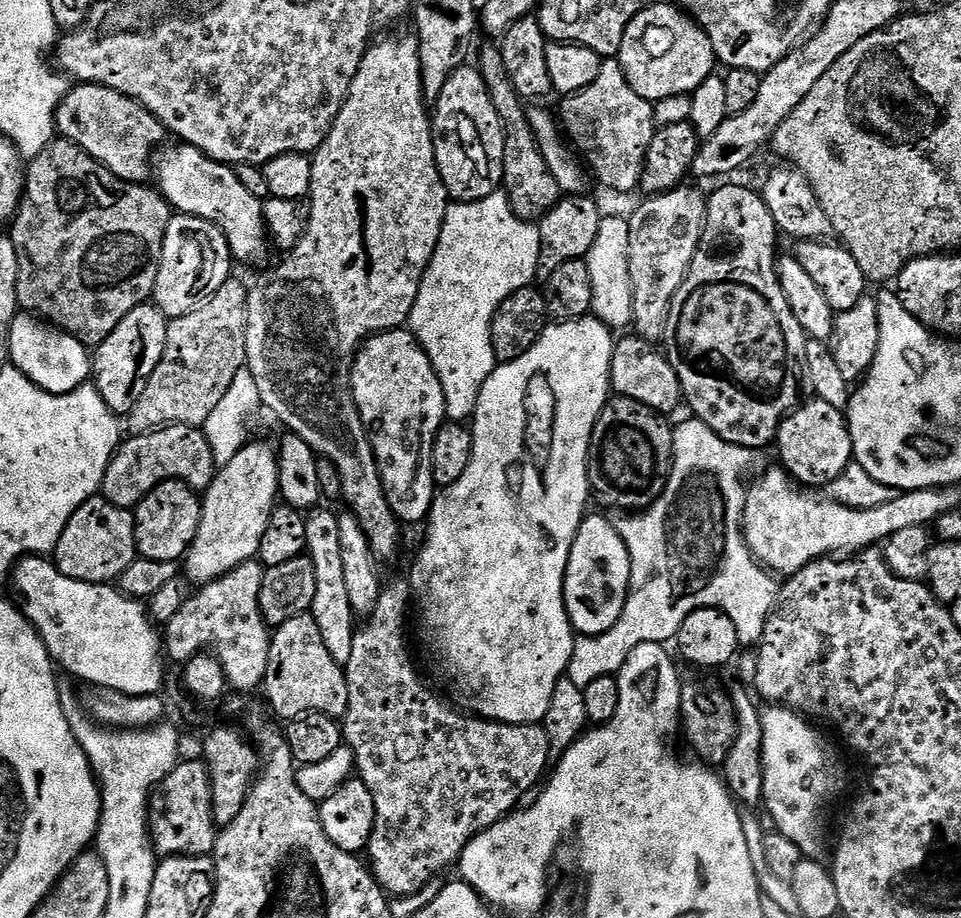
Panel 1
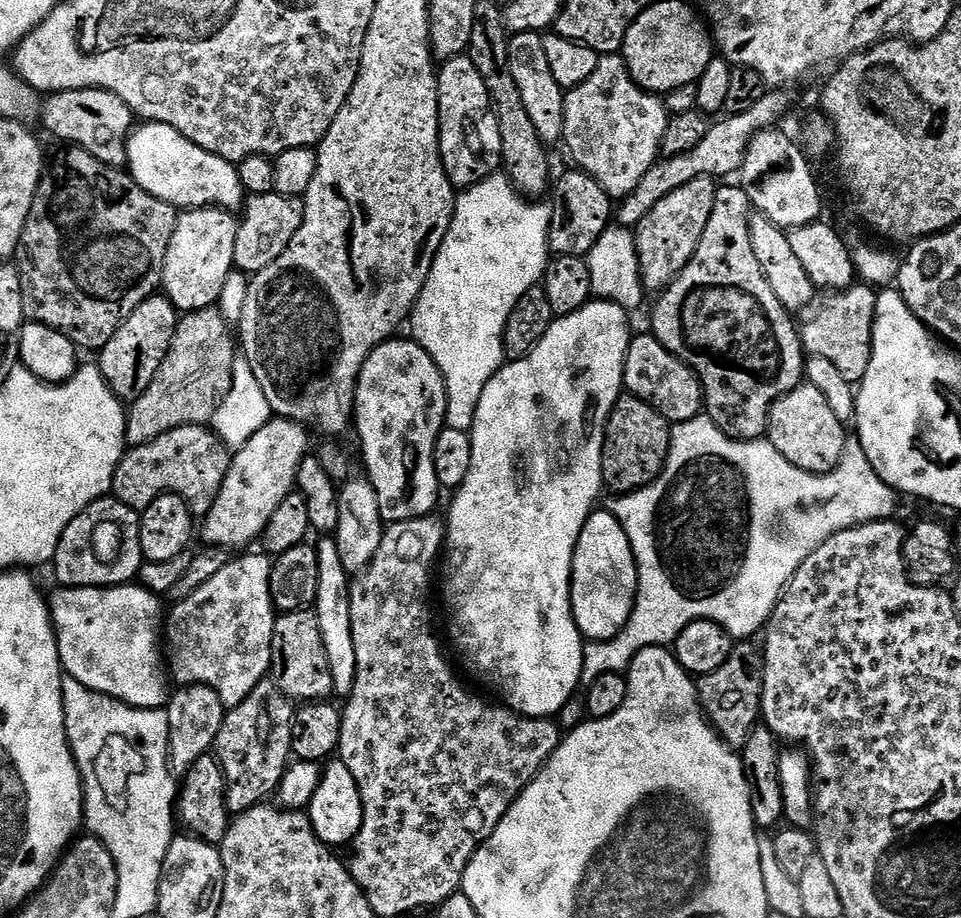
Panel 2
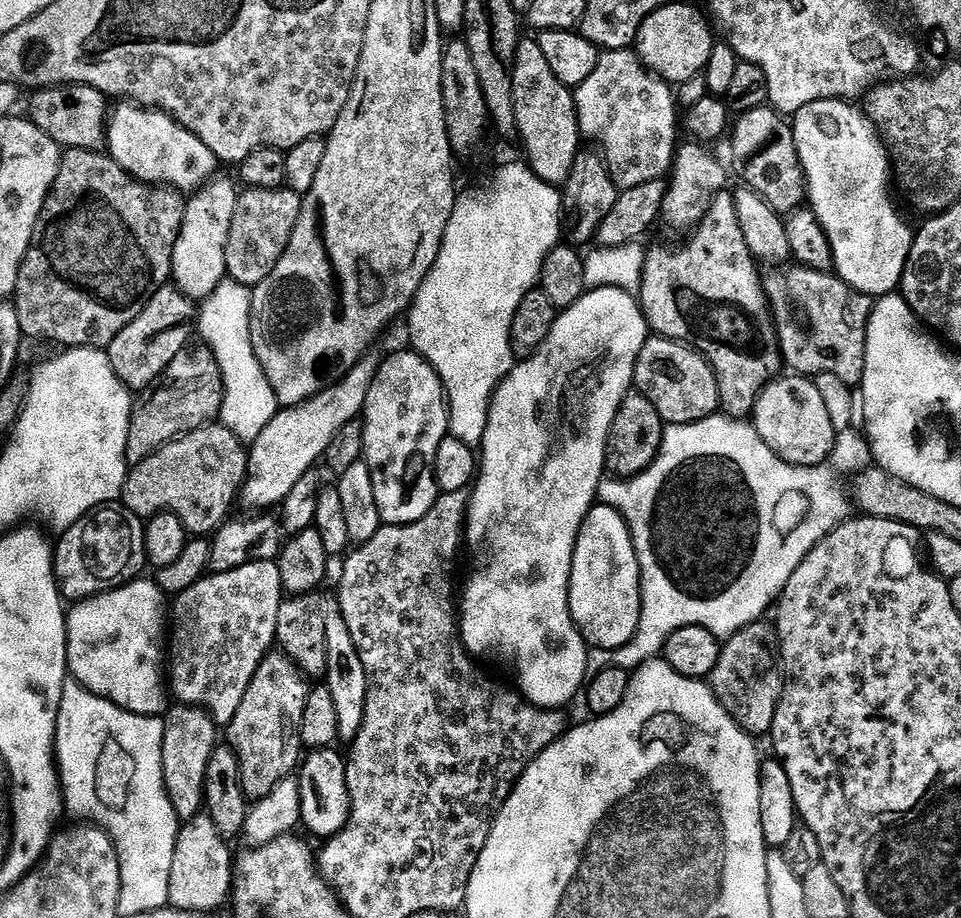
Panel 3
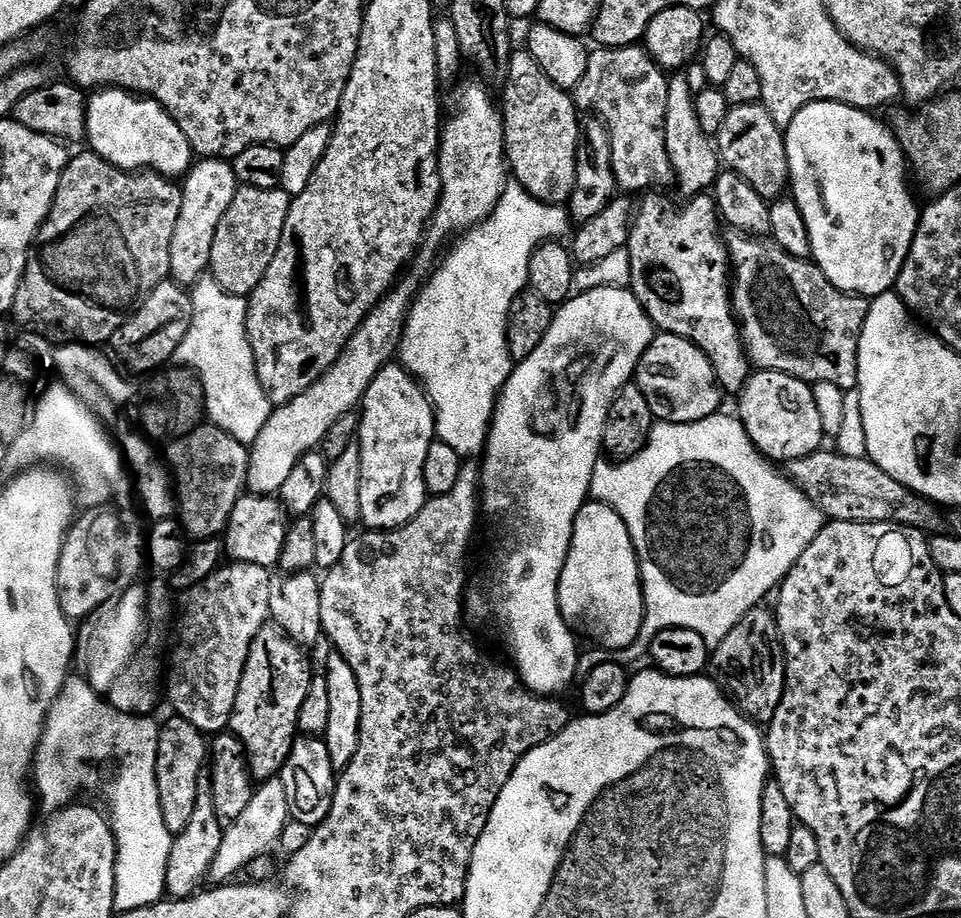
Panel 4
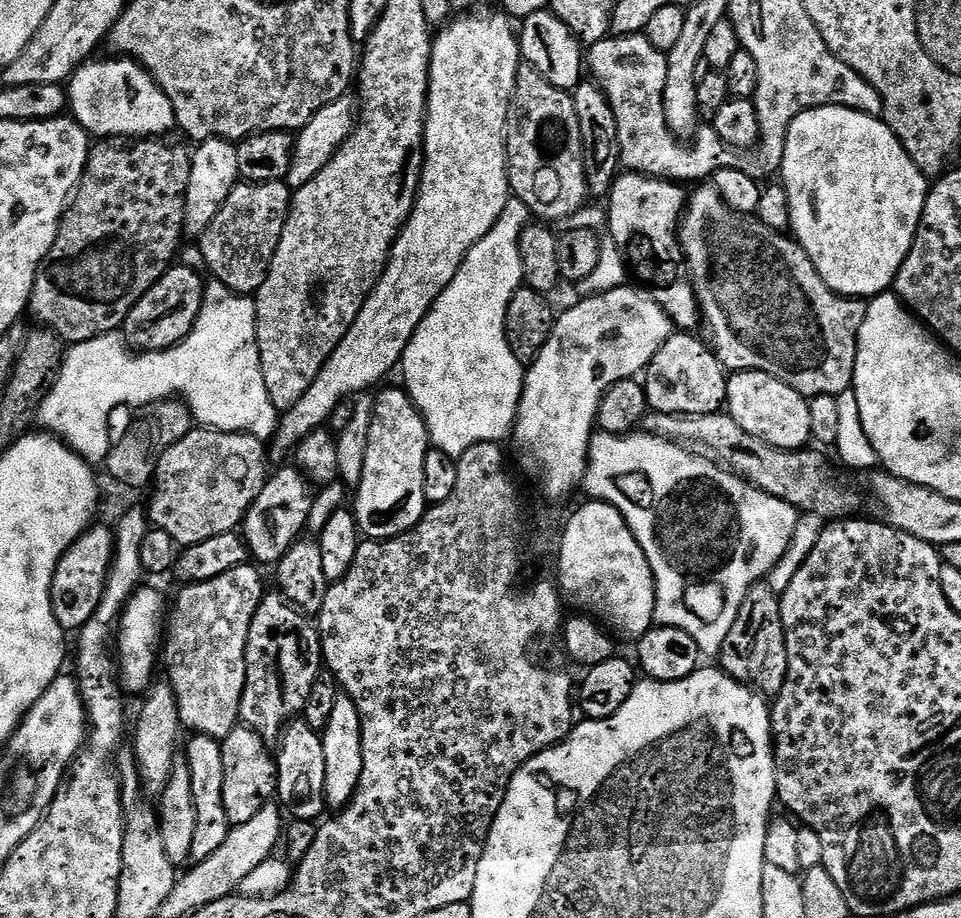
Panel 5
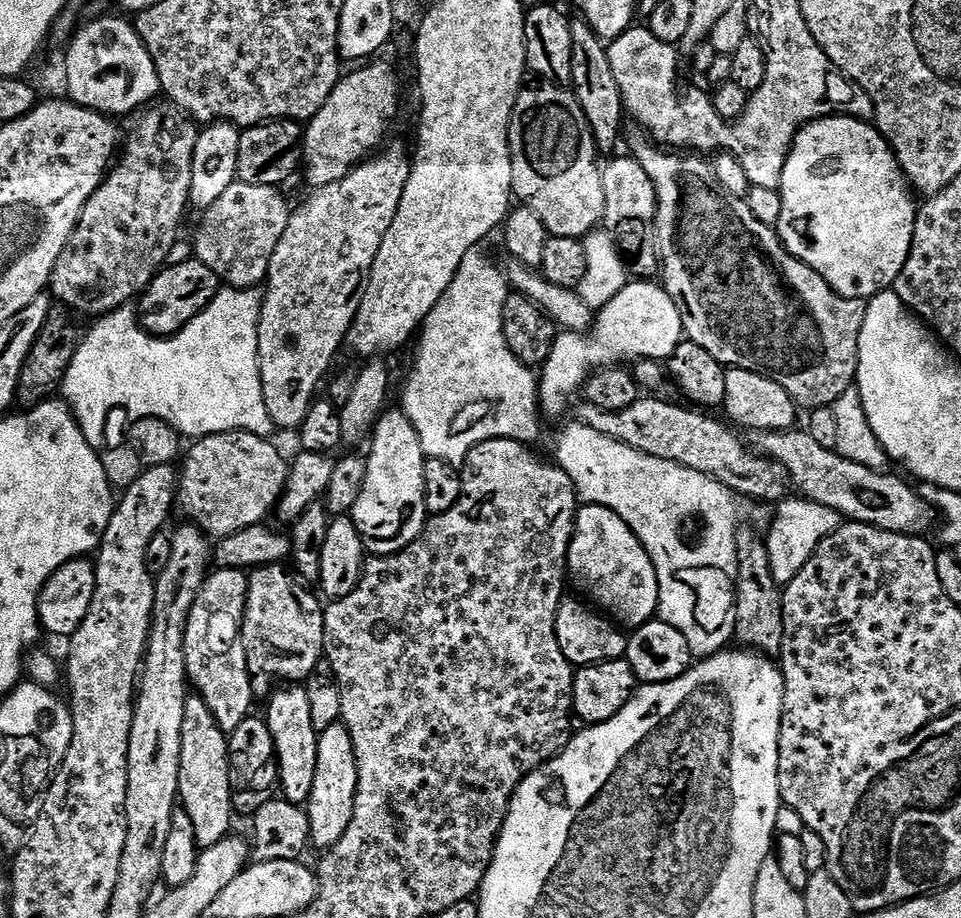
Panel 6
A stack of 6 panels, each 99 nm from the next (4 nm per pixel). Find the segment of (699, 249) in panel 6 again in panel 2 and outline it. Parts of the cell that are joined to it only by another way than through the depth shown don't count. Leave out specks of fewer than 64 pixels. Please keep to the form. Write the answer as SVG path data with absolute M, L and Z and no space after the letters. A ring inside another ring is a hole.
M863 282L853 284L844 292L825 295L824 301L821 299L815 305L811 313L813 316L798 328L805 353L809 357L826 358L838 370L838 374L853 386L859 385L866 370L870 370L877 295L873 285Z

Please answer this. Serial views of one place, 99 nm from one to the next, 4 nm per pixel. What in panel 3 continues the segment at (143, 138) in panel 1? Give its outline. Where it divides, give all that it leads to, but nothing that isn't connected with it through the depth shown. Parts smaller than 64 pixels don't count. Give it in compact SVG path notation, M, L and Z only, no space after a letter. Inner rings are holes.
M61 84L55 88L41 88L31 93L27 119L42 134L49 136L61 149L81 148L91 152L101 151L108 143L109 101L103 92L85 84Z

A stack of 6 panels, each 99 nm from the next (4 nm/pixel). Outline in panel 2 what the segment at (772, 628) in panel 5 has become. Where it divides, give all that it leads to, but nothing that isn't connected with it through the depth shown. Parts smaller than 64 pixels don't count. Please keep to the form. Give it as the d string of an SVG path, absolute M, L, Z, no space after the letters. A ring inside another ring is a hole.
M740 642L718 670L699 677L696 684L696 695L700 697L700 707L704 709L709 724L734 750L743 750L750 734L758 727L763 681L764 657L761 649L757 645L755 648L752 642Z

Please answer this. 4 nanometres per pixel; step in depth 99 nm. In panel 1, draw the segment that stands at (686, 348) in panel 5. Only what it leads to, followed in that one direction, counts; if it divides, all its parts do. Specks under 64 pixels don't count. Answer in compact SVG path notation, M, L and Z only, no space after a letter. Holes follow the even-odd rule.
M629 334L615 341L610 362L611 391L618 396L634 398L642 406L661 414L669 414L685 399L678 374L670 366L667 355L653 341L643 340L635 334Z

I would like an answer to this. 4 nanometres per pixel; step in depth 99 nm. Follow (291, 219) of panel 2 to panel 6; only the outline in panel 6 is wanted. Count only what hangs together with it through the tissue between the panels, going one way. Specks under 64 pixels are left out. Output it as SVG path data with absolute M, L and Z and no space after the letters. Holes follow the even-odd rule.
M236 181L213 206L203 211L194 236L193 255L218 274L227 287L256 288L267 279L270 258L285 233L292 213L281 192L279 187L250 186Z

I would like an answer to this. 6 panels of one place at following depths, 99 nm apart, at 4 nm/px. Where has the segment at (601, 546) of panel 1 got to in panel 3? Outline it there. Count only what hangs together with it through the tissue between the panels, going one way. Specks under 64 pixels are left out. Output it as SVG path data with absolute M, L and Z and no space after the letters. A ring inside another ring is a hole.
M597 503L586 514L574 546L568 605L584 643L602 652L626 646L640 630L640 567L628 524L610 506Z

